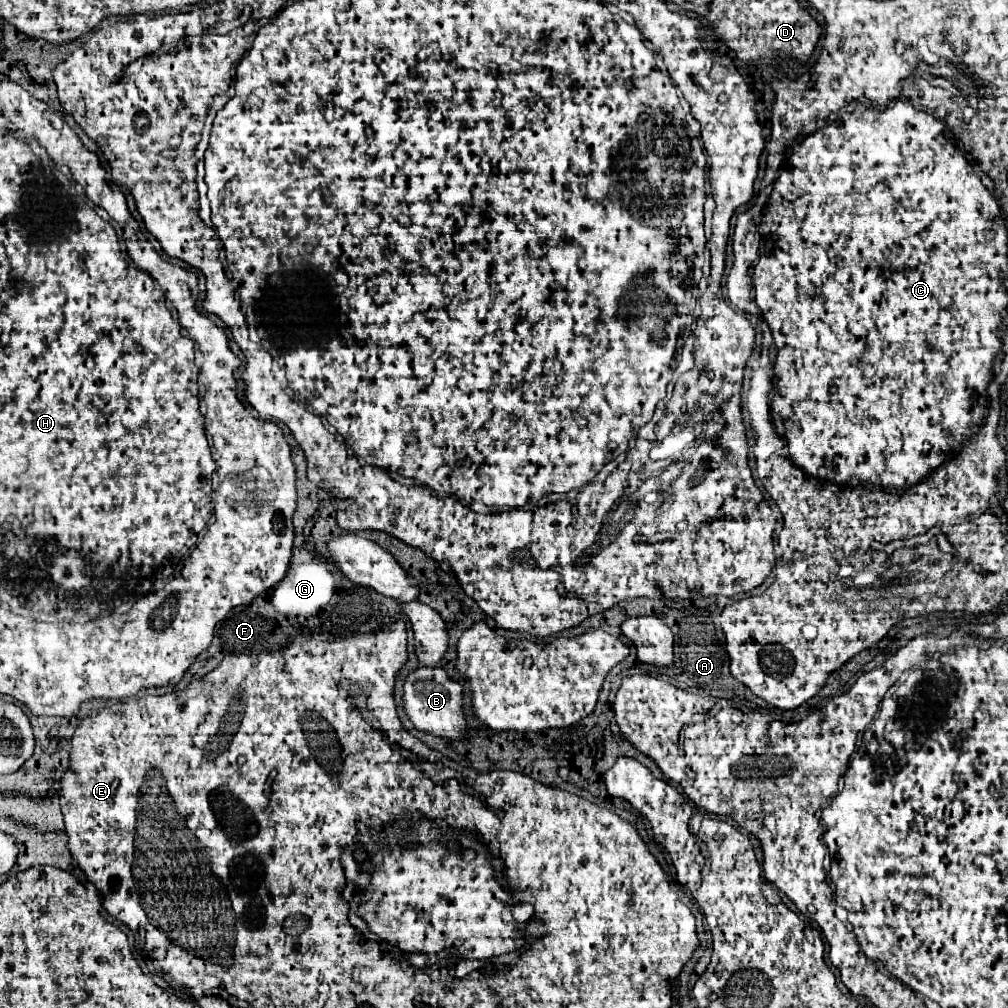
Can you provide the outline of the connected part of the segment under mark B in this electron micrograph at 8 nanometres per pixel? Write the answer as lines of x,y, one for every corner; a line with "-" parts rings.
422,666
414,670
404,682
404,708
408,712
408,718
414,722
418,730
430,732
434,736
444,736
450,740
462,740
468,736
470,728
464,718
462,698
464,698
464,686
456,680
450,680
442,666
438,668

